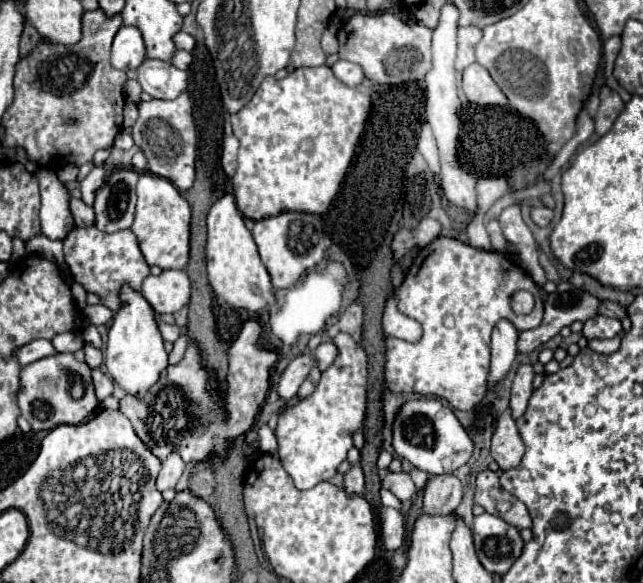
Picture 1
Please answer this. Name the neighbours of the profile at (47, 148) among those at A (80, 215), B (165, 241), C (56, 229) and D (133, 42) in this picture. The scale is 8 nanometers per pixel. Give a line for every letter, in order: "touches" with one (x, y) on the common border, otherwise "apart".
A: apart
B: apart
C: touches (47, 168)
D: touches (110, 51)

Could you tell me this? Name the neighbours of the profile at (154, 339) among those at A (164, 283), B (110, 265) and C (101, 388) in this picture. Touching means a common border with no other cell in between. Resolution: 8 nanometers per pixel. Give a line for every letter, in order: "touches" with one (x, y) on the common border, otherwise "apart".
A: touches (147, 302)
B: touches (122, 299)
C: touches (109, 375)

